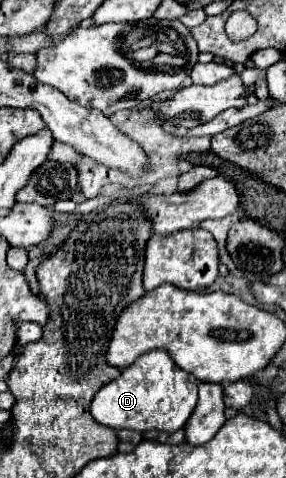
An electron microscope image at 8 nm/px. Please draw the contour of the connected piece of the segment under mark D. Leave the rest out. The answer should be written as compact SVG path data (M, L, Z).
M150 350L136 358L120 376L102 386L92 400L92 416L112 430L180 430L198 404L198 378L178 368L166 350Z

